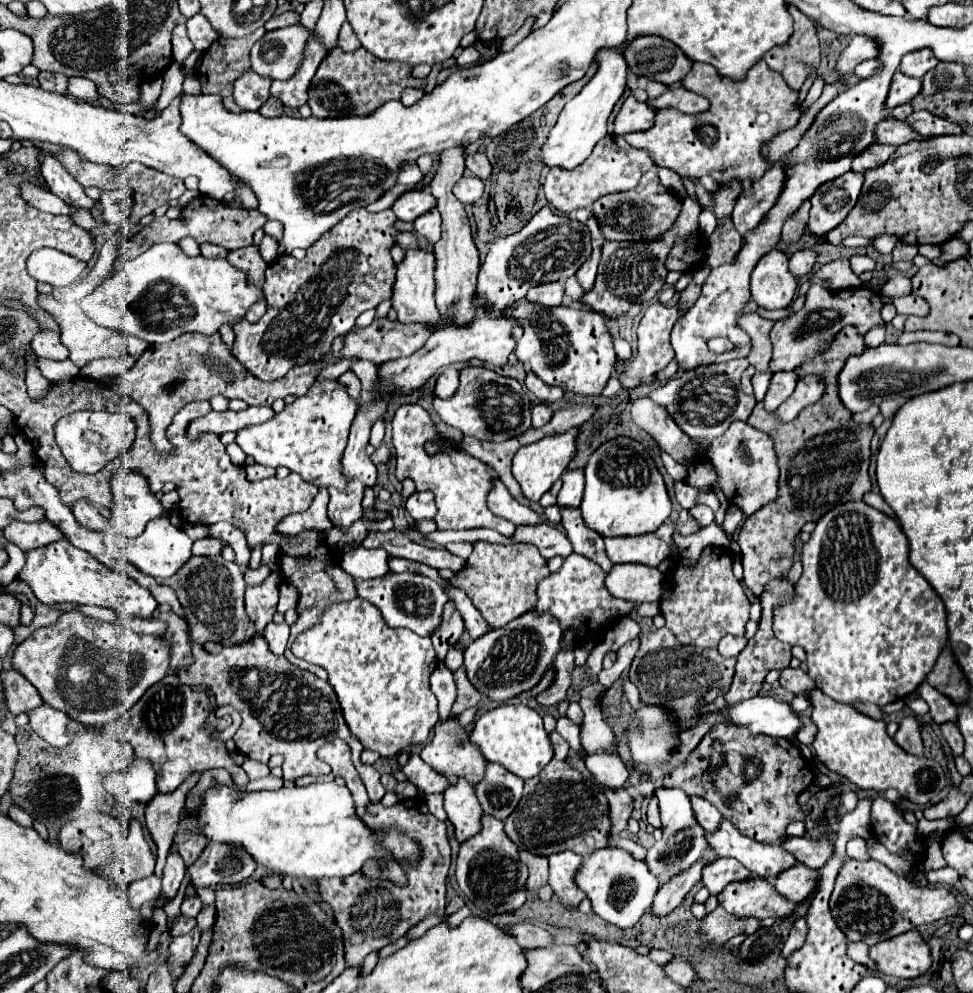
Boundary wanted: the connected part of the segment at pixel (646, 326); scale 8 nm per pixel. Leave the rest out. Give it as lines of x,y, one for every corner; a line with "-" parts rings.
660,302
648,306
638,326
636,356
632,360
618,362
616,368
634,378
648,378
664,369
674,359
670,333
678,318
678,306
664,306

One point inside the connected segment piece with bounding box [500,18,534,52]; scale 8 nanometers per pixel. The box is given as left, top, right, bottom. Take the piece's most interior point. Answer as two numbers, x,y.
507,44

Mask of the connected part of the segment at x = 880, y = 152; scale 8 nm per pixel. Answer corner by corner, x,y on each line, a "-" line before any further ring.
872,144
872,148
868,148
860,156
856,156
856,160
852,160
852,170
854,172
866,172
866,170
878,168
878,166
886,164
894,152
896,152
894,146

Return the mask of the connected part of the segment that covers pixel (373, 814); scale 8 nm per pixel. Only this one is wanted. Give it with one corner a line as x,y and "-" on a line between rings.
334,738
328,744
324,744
318,752
318,758
332,766
334,776
342,776
346,780
346,786
350,788
358,816
370,826
370,828
400,828
404,834
416,838
422,844
422,858
416,866
406,868
408,886
400,888
390,882
384,886
378,886
378,882
366,880
362,874
352,874
346,878
324,878
318,882
320,896
326,904
332,906
336,922
340,922
340,928
344,932
346,942
346,964
362,964
362,960
390,942
396,942
400,936
404,936
412,926
416,926
426,916
438,914
444,916
446,908
446,876
450,870
450,844
446,836
446,824
434,818
424,802
424,798
404,798
396,802
394,806
382,806
372,804
366,788
350,760
350,748
344,740

